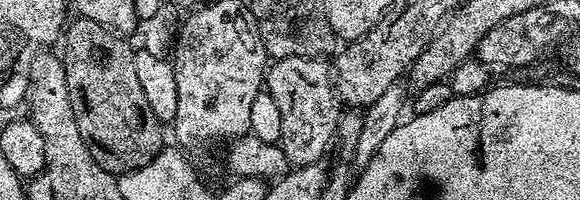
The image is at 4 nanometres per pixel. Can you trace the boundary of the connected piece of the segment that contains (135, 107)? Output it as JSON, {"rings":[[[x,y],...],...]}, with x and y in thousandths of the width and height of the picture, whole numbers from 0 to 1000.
{"rings":[[[131,85],[126,115],[122,100],[107,175],[114,445],[121,445],[121,545],[128,545],[128,605],[134,605],[134,665],[141,665],[141,705],[148,705],[148,745],[155,745],[155,785],[202,885],[259,825],[286,725],[284,620],[276,610],[266,545],[259,545],[259,505],[252,505],[252,460],[238,405],[234,255],[221,215],[226,210],[216,180],[198,175],[190,145],[169,125],[169,105],[143,85]]]}

